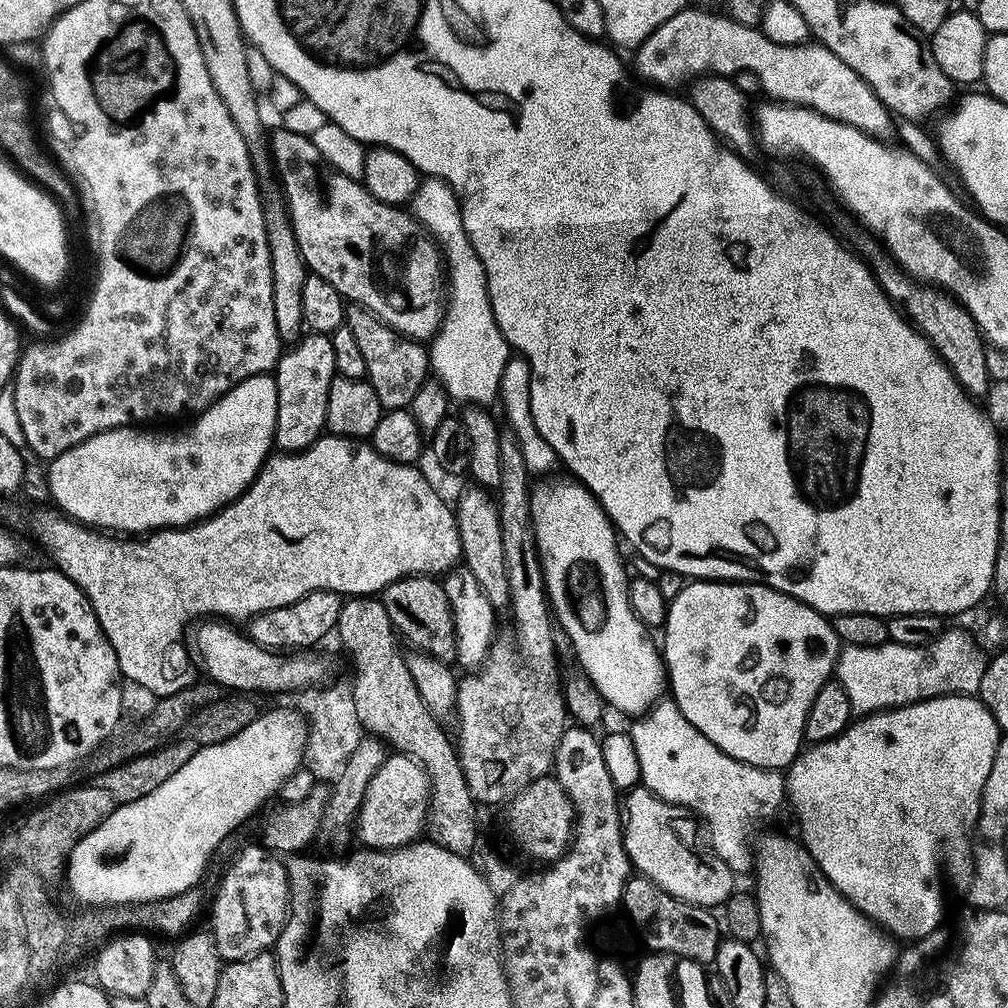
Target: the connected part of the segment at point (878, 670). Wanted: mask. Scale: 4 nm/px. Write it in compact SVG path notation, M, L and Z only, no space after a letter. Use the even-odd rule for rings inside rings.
M960 628L941 631L932 641L922 646L902 646L901 644L879 644L878 646L858 646L845 644L836 659L834 676L846 690L853 713L871 714L885 708L901 708L904 704L917 704L919 700L932 700L935 696L971 696L979 693L982 670L986 670L988 656L981 641L975 635Z

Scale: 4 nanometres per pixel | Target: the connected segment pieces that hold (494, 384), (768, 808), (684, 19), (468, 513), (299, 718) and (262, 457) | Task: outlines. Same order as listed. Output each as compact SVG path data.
M435 178L421 179L412 195L410 211L415 220L423 226L424 231L435 240L440 247L446 269L446 303L444 317L430 341L428 359L435 379L439 380L448 393L449 401L460 403L460 406L488 406L500 395L500 378L506 362L510 359L510 345L498 330L498 322L494 322L494 310L490 310L490 298L486 286L486 270L482 270L482 258L470 246L470 238L466 234L466 226L462 226L460 203L454 190L445 180Z
M662 698L647 712L638 716L628 729L638 758L640 778L643 787L650 789L656 796L671 804L691 808L704 821L712 838L714 850L718 850L722 860L732 868L733 873L741 874L753 867L754 844L748 841L759 820L768 820L779 810L781 802L786 798L786 778L777 769L752 767L748 763L730 758L720 751L696 727L690 725L677 709L675 701Z
M686 6L674 14L674 18L666 18L666 22L636 45L634 55L637 74L660 90L683 85L689 79L688 72L712 74L717 70L745 68L758 74L761 93L769 101L813 108L818 114L854 126L877 140L887 141L888 135L891 137L894 132L893 113L877 98L872 87L838 58L838 54L819 42L770 42L759 27L739 24L727 14L715 16L712 12Z
M471 487L457 498L456 504L454 500L462 564L470 570L470 574L474 574L478 586L482 586L482 594L490 598L490 606L497 610L507 609L510 584L506 578L506 557L502 554L502 526L498 522L496 502L485 489Z
M295 707L272 708L269 712L261 711L258 716L253 718L242 730L238 730L230 738L217 744L200 746L197 752L188 762L186 762L176 773L171 774L156 790L137 801L121 803L111 815L98 825L93 832L83 836L81 840L72 848L72 853L66 861L66 876L68 872L68 888L72 891L74 899L80 903L80 906L97 906L106 904L120 903L142 903L144 901L157 901L166 899L168 896L178 895L179 892L185 892L190 888L197 887L201 882L200 875L204 872L204 867L208 864L208 859L216 852L216 847L239 826L243 820L248 820L271 796L275 797L280 791L282 782L290 778L302 767L303 748L307 742L308 723L304 716L296 710Z
M271 375L251 376L240 384L236 384L230 391L225 392L219 400L195 417L196 420L189 428L180 428L177 432L147 432L144 426L125 426L123 428L112 428L109 432L100 432L89 440L83 440L70 450L56 457L47 465L48 486L51 499L56 499L55 507L63 512L65 516L80 521L97 530L111 530L116 534L148 534L153 530L161 528L183 528L189 524L195 524L206 516L211 516L218 509L229 504L248 488L255 480L257 473L268 459L274 448L274 437L276 435L276 382Z

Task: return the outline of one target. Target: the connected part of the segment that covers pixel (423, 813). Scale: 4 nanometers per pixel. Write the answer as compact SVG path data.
M388 754L370 778L360 806L358 840L368 850L402 848L421 839L428 822L430 783L424 765L411 756Z

